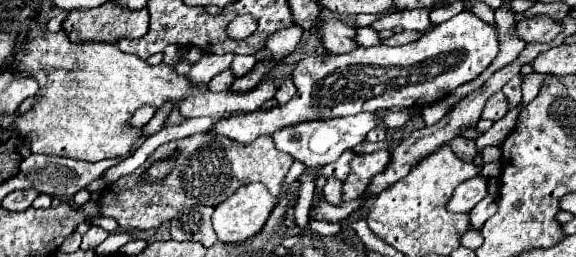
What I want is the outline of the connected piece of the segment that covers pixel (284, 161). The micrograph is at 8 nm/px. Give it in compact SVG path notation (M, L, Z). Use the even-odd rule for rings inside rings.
M213 132L195 134L185 140L157 148L153 156L149 156L149 160L141 168L137 168L137 172L107 186L101 204L101 214L115 218L121 228L133 226L133 230L147 230L171 220L173 216L177 216L177 212L181 212L181 208L193 204L217 206L223 200L227 200L229 194L237 192L241 186L251 182L261 182L273 196L279 196L291 164L293 156L289 156L287 152L277 152L271 136L261 136L253 144L243 146ZM175 150L181 150L177 156L177 164L163 182L159 184L139 182L139 176L145 172L145 166L151 160L165 158Z

